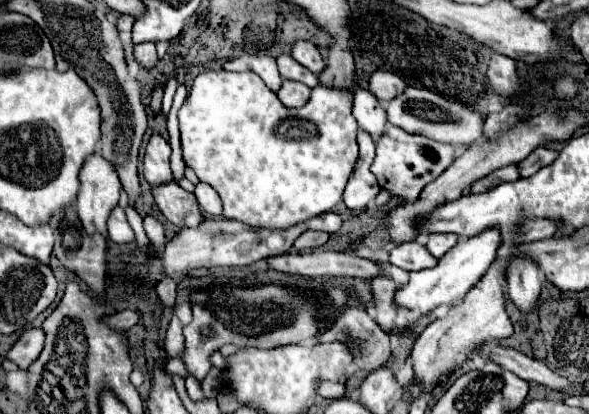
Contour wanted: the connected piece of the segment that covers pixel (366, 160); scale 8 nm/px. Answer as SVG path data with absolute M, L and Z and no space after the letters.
M359 129L357 143L359 143L359 157L343 193L343 203L351 211L365 209L381 191L375 175L369 171L375 157L375 143L371 135Z

